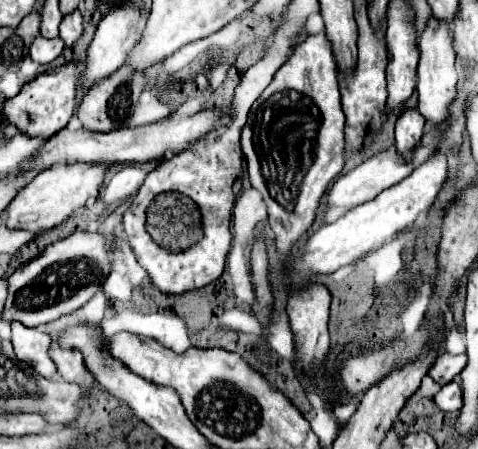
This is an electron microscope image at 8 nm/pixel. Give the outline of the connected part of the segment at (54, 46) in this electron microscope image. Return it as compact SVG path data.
M36 36L34 44L30 46L30 56L34 62L38 64L48 64L52 62L56 56L60 56L60 52L64 50L64 44L60 38L54 40L46 40L44 36Z

